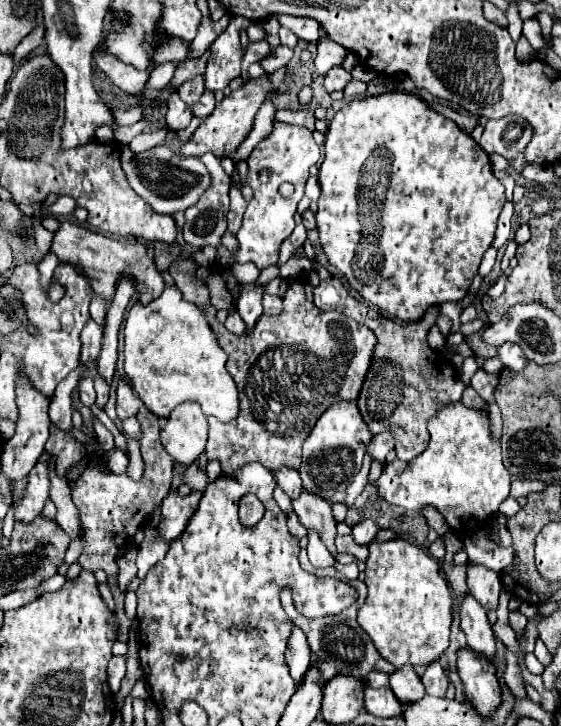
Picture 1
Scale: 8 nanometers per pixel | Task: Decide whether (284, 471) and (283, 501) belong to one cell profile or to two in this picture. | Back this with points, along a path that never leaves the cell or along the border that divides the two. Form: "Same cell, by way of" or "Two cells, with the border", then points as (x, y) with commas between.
Two cells, with the border (276, 487), (282, 488), (292, 499)

